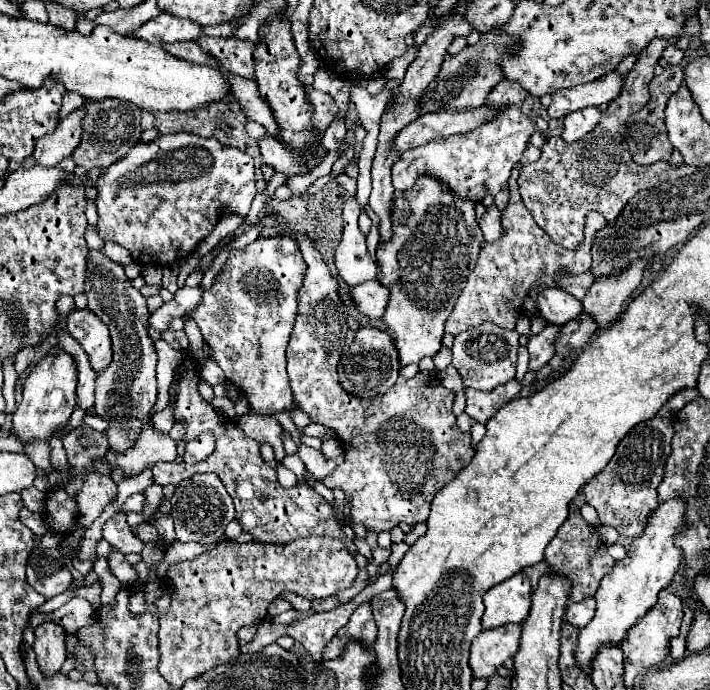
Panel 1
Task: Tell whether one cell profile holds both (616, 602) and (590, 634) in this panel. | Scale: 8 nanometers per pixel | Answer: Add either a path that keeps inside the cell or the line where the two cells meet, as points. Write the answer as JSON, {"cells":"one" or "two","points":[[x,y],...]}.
{"cells":"one","points":[[605,617]]}

